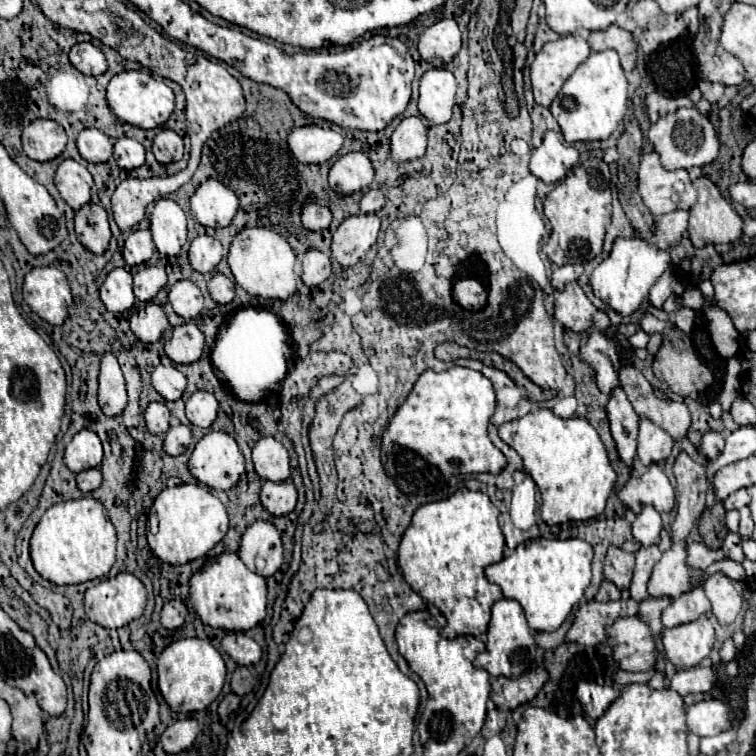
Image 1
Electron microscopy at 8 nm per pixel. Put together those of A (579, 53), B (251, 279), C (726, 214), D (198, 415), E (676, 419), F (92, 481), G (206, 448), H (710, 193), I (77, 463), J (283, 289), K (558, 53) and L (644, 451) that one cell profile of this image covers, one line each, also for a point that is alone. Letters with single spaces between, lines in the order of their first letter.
A K
B J
C H
D
E
F
G
I
L

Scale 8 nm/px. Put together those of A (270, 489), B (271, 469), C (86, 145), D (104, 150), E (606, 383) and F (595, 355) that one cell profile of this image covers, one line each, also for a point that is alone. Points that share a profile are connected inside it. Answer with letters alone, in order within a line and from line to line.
A
B
C D
E F

